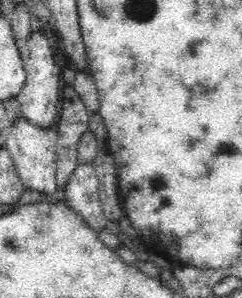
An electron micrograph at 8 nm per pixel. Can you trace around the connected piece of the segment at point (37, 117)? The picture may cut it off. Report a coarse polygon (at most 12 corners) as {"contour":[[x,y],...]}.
{"contour":[[43,32],[18,44],[26,69],[20,115],[49,128],[61,69]]}

